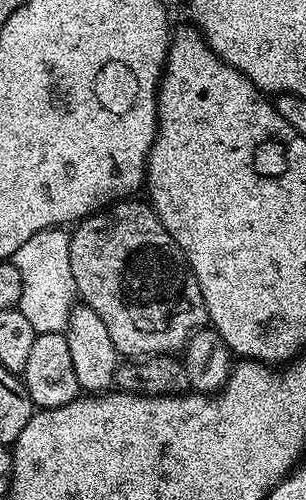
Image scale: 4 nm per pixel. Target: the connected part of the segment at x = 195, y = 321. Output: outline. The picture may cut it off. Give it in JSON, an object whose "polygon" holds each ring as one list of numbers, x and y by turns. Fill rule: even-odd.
{"polygon":[[118,201,112,207,106,207,104,211,99,211,95,215,89,216,88,219,81,220,72,228,69,236,69,260,71,261,71,277,75,277,77,286,77,295,80,302,86,307,95,309,99,313,103,325,107,325,107,333,115,345,118,356,121,357,148,357,150,355,171,355,180,352,188,343,189,339,195,332,202,330,206,326,209,314,203,301,203,293,199,293,199,281,195,281,195,273,183,253,183,249,167,233,163,221,154,213,152,206,148,202,133,203,137,201]]}

